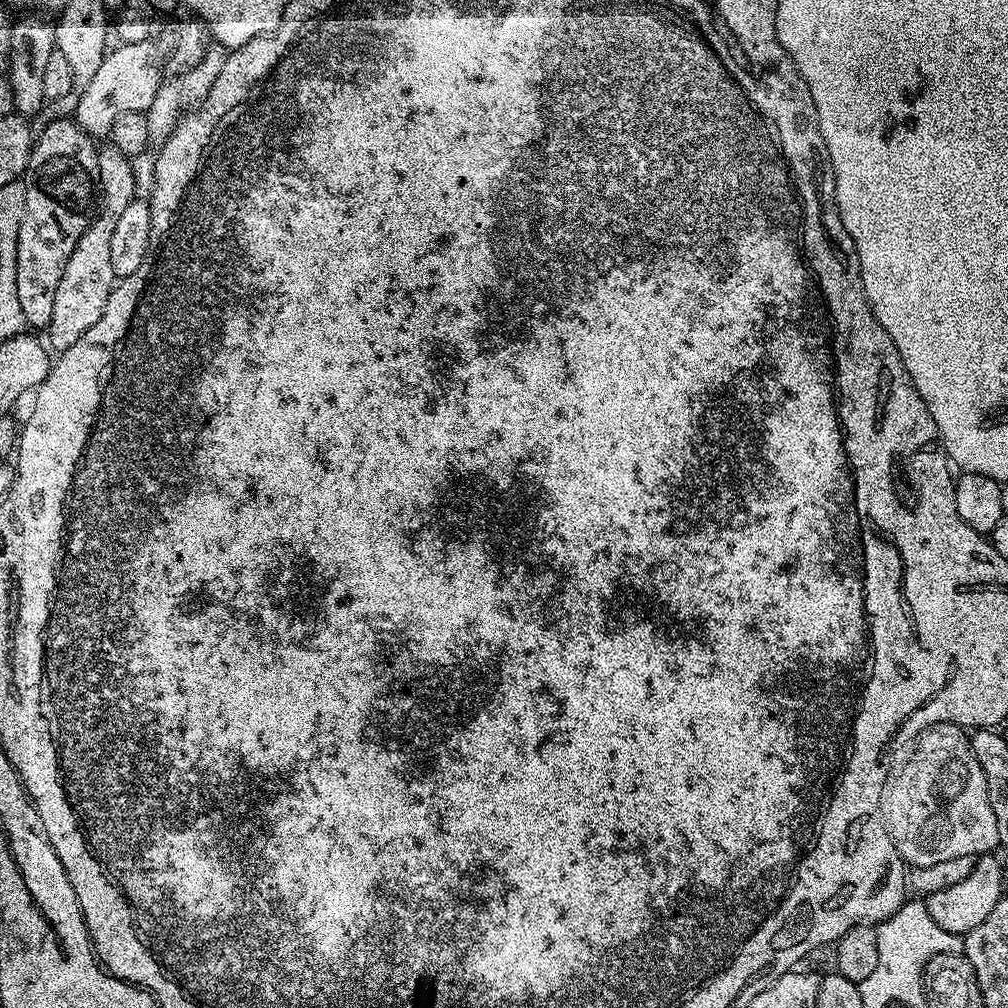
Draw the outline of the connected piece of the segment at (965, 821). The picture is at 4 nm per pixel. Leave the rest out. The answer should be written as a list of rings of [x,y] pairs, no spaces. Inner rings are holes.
[[[936,723],[940,724],[922,729],[913,738],[912,745],[901,754],[900,761],[890,768],[880,799],[880,810],[892,845],[900,852],[901,861],[912,868],[934,866],[949,858],[979,858],[1000,848],[998,822],[994,810],[990,810],[990,794],[986,790],[986,774],[982,774],[982,766],[978,766],[978,758],[974,758],[969,733],[959,724]]]

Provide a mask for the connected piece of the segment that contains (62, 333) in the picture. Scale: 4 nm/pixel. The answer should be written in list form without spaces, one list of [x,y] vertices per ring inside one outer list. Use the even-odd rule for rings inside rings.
[[[111,142],[105,144],[105,148],[103,145],[98,151],[100,171],[98,211],[91,217],[88,229],[84,231],[82,238],[78,238],[78,246],[74,246],[74,254],[70,254],[70,262],[66,262],[66,270],[62,270],[62,282],[58,282],[58,290],[54,290],[54,314],[50,314],[46,335],[51,351],[56,354],[74,346],[74,342],[78,342],[78,338],[82,338],[82,334],[86,334],[90,326],[94,326],[94,322],[102,318],[102,310],[106,310],[106,306],[112,302],[112,289],[118,277],[114,274],[114,266],[110,266],[110,238],[114,238],[114,226],[118,226],[118,218],[122,218],[126,206],[130,206],[130,202],[138,196],[133,161],[126,154],[122,154],[122,150],[116,148],[115,144]]]

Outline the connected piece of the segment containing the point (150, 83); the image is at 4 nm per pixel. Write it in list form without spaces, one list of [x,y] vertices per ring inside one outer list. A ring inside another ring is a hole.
[[[187,19],[176,20],[169,28],[161,27],[151,40],[120,44],[105,55],[90,86],[83,91],[74,113],[76,125],[87,136],[107,137],[114,122],[127,112],[147,113],[150,102],[154,102],[154,98],[160,94],[160,68],[164,72],[176,72],[179,68],[194,67],[203,58],[208,42],[210,44],[210,33],[203,20]]]

